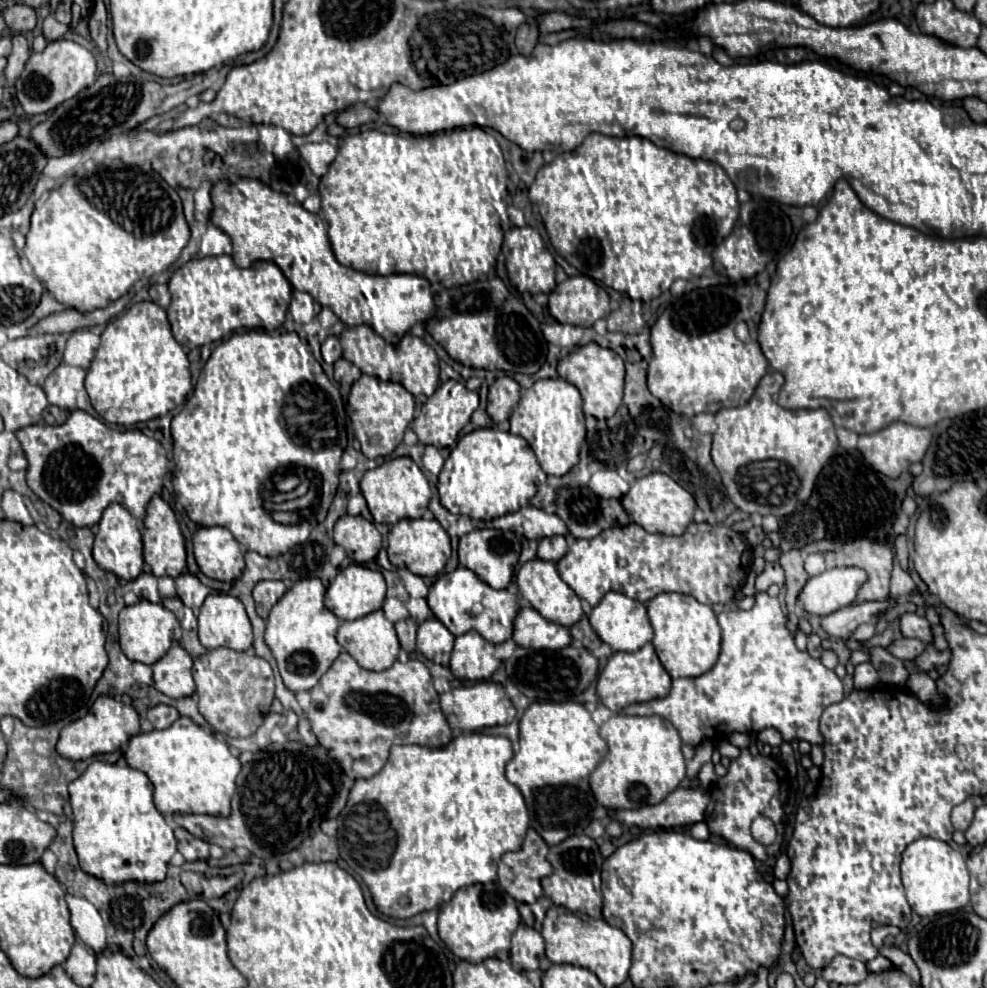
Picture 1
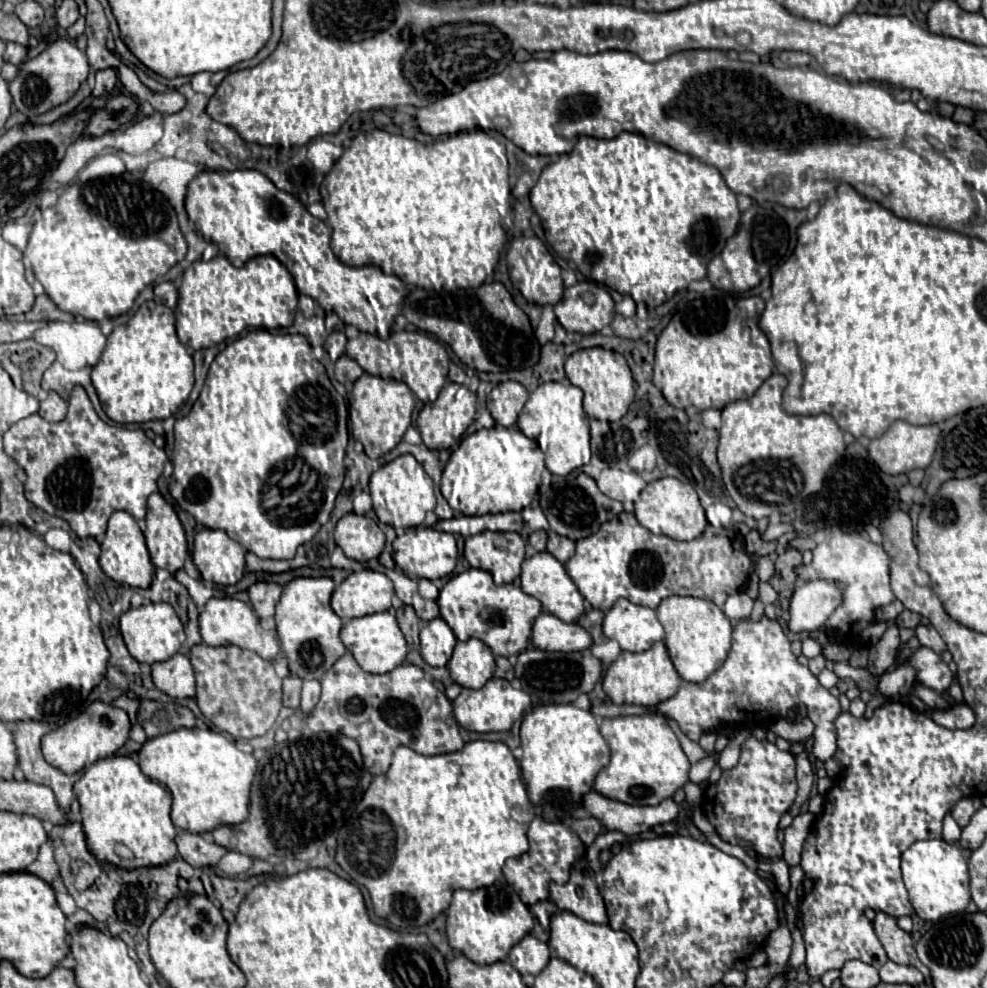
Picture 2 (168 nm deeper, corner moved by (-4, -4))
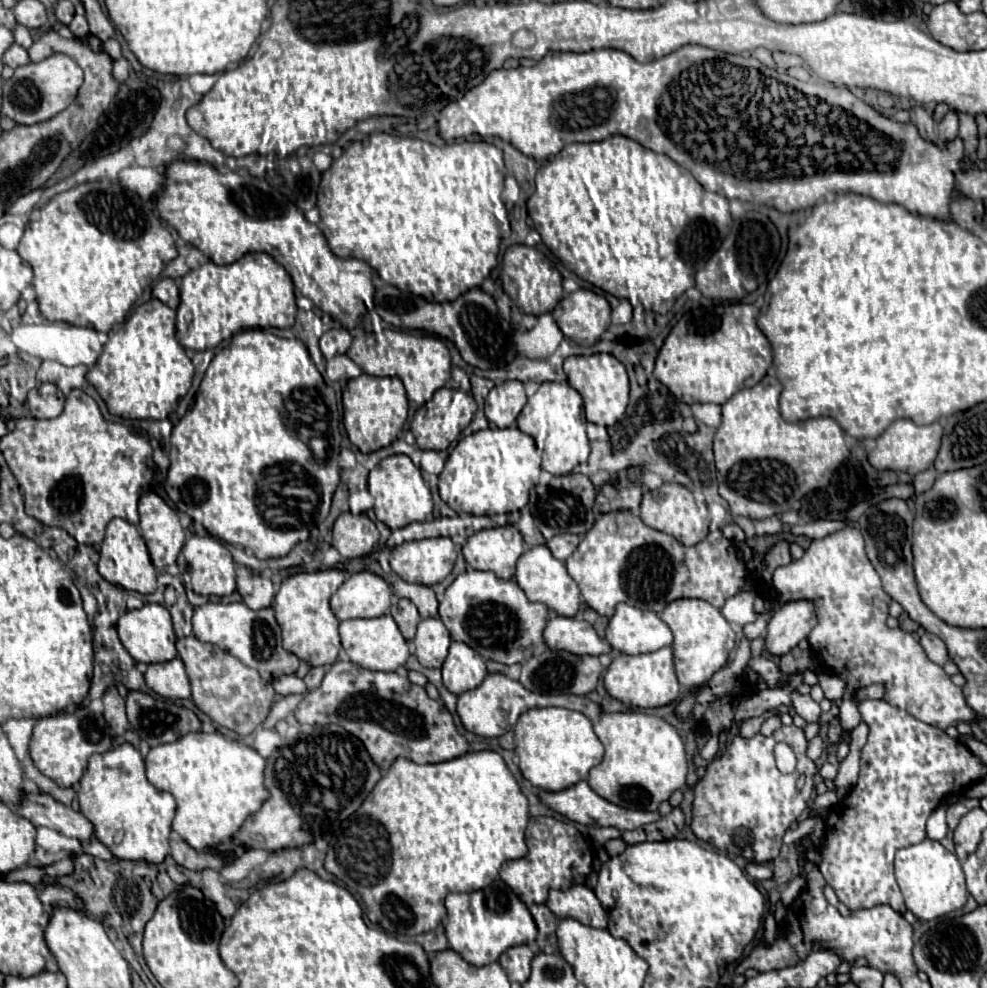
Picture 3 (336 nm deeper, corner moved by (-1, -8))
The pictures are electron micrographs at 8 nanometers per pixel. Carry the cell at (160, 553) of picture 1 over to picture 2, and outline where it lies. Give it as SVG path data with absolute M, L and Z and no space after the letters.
M156 492L152 496L148 496L148 512L146 512L146 546L152 558L152 564L156 568L164 568L170 574L174 574L176 570L180 570L188 558L188 542L186 542L186 534L184 528L174 512L174 508Z

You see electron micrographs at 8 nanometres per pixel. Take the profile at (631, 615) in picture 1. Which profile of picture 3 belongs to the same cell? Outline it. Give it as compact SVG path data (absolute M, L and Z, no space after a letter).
M617 604L615 614L609 618L605 640L623 654L645 654L671 646L673 634L655 612Z

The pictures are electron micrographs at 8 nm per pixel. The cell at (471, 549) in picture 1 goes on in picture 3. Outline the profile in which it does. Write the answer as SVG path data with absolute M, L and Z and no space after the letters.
M511 524L475 532L463 546L465 562L471 568L489 570L501 580L515 576L515 564L523 552L523 536Z

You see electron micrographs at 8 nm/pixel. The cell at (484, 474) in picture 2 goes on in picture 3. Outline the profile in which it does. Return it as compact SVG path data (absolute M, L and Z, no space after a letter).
M487 428L459 440L439 474L439 494L455 512L475 516L509 514L529 502L529 490L539 482L541 452L535 440L519 428Z

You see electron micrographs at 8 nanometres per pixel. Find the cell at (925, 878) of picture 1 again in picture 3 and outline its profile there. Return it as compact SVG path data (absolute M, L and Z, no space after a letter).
M923 840L919 844L901 848L895 854L895 878L905 898L905 906L919 920L935 920L949 912L955 912L967 902L965 874L955 854L945 850L935 840Z

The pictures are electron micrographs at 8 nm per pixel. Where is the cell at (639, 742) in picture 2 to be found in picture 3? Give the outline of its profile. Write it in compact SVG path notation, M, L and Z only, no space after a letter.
M643 712L601 714L595 722L595 734L607 750L607 760L603 756L603 762L589 772L587 782L601 798L623 808L653 812L675 790L685 786L689 772L685 744L663 718Z

